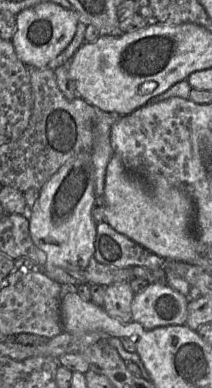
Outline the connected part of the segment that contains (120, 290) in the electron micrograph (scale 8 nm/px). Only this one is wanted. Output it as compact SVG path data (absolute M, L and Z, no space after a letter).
M120 282L104 288L103 309L112 318L127 323L132 321L131 304L134 292L129 282Z

